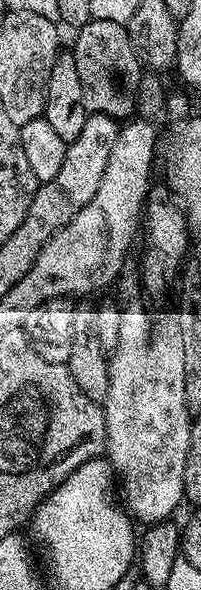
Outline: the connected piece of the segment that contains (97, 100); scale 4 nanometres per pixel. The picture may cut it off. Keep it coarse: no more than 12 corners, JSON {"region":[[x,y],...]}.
{"region":[[92,18],[72,51],[87,113],[133,117],[144,65]]}

